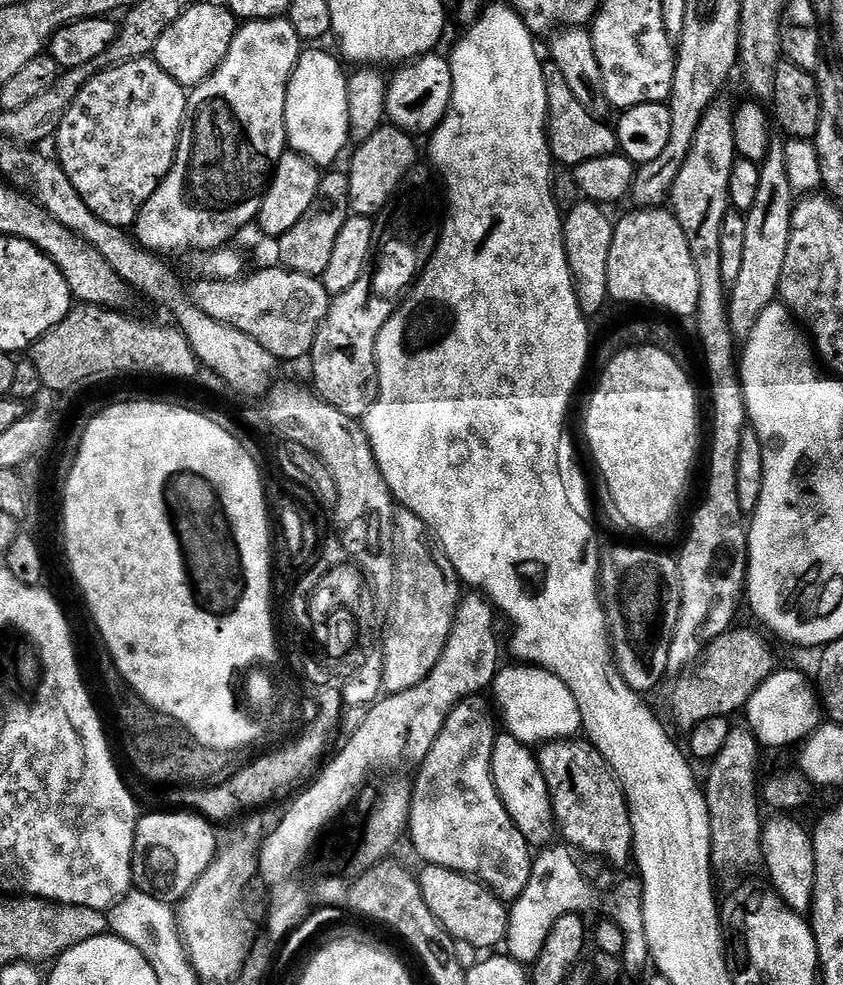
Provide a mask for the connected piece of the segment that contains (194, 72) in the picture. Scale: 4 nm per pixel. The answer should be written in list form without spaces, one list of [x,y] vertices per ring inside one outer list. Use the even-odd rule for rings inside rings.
[[[197,2],[166,29],[162,38],[158,38],[154,59],[162,70],[166,70],[166,74],[170,74],[170,78],[174,78],[186,90],[191,90],[216,73],[220,63],[228,57],[237,34],[238,22],[231,7]]]

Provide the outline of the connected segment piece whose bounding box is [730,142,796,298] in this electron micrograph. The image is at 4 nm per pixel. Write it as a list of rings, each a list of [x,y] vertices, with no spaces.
[[[774,142],[768,150],[767,158],[761,163],[759,169],[760,176],[760,189],[761,193],[769,195],[759,197],[752,205],[752,209],[749,210],[746,216],[746,228],[745,228],[745,242],[743,244],[743,260],[742,270],[740,270],[740,277],[736,285],[731,287],[731,295],[736,296],[772,296],[768,298],[774,298],[779,295],[779,287],[781,278],[783,276],[784,262],[787,254],[787,248],[789,246],[789,238],[791,236],[791,230],[794,226],[793,221],[790,222],[792,216],[792,206],[794,199],[796,199],[796,193],[792,188],[788,174],[786,164],[785,147],[780,143]]]

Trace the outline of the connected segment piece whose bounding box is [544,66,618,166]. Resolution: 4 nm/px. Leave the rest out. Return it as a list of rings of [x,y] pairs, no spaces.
[[[555,66],[545,67],[544,80],[548,95],[548,146],[552,149],[552,158],[557,165],[575,166],[590,158],[611,156],[617,151],[618,141],[615,131],[588,113],[588,108],[576,97],[569,80],[563,77]]]

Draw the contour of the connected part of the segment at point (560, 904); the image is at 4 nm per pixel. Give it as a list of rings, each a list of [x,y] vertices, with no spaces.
[[[549,847],[544,850],[549,852],[544,852],[532,860],[528,885],[522,890],[520,897],[510,904],[506,948],[512,959],[525,966],[531,965],[542,954],[550,930],[554,930],[554,922],[558,922],[558,918],[568,912],[588,914],[596,904],[595,886],[584,877],[583,870],[571,856],[573,853],[567,847],[559,847]]]

